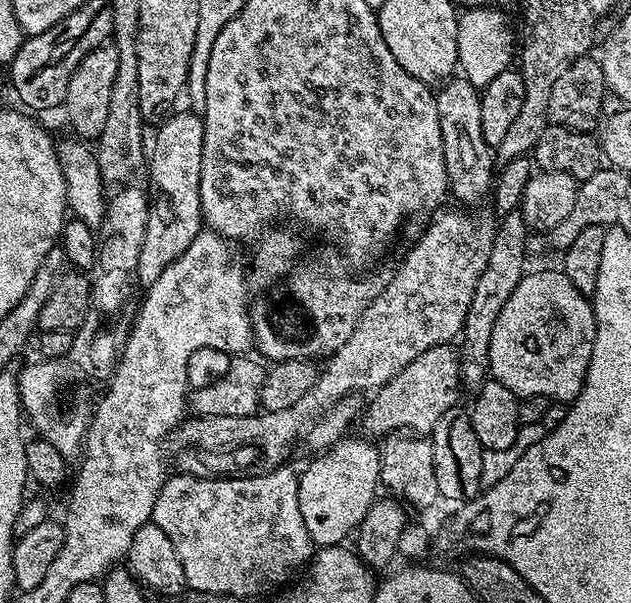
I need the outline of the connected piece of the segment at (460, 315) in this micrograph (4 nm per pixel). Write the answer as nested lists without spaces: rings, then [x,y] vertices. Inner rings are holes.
[[[442,211],[436,217],[437,221],[422,234],[417,240],[417,245],[405,256],[405,261],[397,268],[397,273],[389,280],[385,289],[378,291],[369,301],[367,310],[359,318],[351,338],[339,346],[339,350],[328,357],[326,368],[320,369],[315,386],[295,402],[287,410],[275,410],[267,412],[258,411],[252,416],[199,416],[186,418],[177,425],[177,468],[178,473],[186,476],[213,476],[218,471],[217,456],[229,456],[236,448],[245,448],[250,444],[258,448],[263,455],[273,462],[281,462],[285,455],[293,448],[297,439],[306,435],[307,429],[322,412],[325,412],[335,402],[339,402],[344,396],[365,394],[370,390],[382,388],[391,378],[403,370],[423,350],[431,350],[436,344],[448,344],[456,341],[461,334],[461,327],[465,325],[467,318],[467,306],[471,306],[471,297],[475,295],[475,285],[483,270],[487,267],[487,258],[491,254],[491,242],[495,238],[497,220],[492,215],[472,216],[472,211],[445,212]]]

